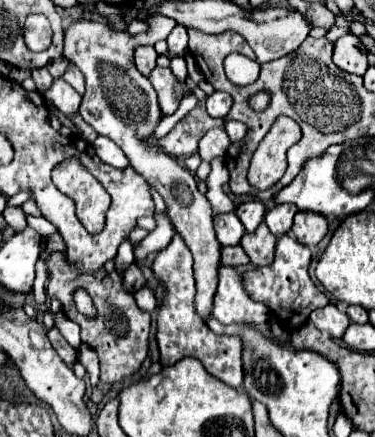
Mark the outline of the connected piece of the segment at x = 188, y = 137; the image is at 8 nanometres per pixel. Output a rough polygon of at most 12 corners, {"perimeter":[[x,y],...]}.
{"perimeter":[[190,77],[198,103],[158,143],[172,157],[188,157],[202,135],[225,125],[199,102],[206,94]]}

